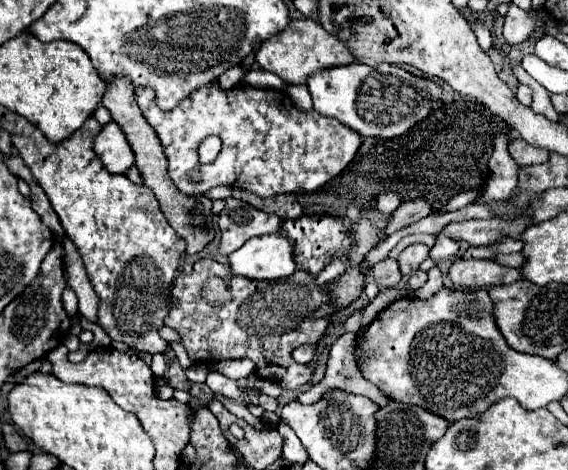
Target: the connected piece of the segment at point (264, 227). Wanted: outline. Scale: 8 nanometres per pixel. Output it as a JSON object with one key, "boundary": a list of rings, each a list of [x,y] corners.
{"boundary":[[[229,197],[225,201],[225,209],[219,213],[219,229],[221,229],[219,253],[231,255],[251,237],[277,233],[281,231],[281,225],[283,225],[281,217],[269,215],[239,199]]]}

